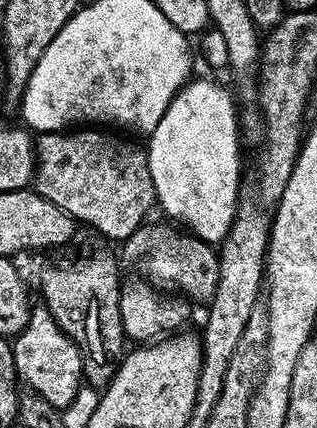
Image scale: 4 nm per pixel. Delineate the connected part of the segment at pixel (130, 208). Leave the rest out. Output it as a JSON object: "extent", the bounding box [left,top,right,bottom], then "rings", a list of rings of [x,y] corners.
{"extent":[32,130,156,242],"rings":[[[63,130],[60,132],[43,132],[36,140],[36,163],[34,165],[34,178],[32,181],[33,191],[39,192],[44,198],[48,198],[48,202],[56,202],[56,206],[60,206],[60,210],[72,214],[79,225],[87,224],[88,227],[95,228],[102,235],[99,237],[105,238],[110,242],[115,242],[114,240],[117,240],[117,242],[127,240],[134,231],[144,224],[144,221],[147,219],[145,216],[149,214],[150,207],[155,207],[156,204],[152,170],[150,169],[150,157],[147,149],[143,145],[141,148],[140,145],[133,144],[130,140],[125,140],[122,136],[125,135],[115,134],[110,130]]]}

